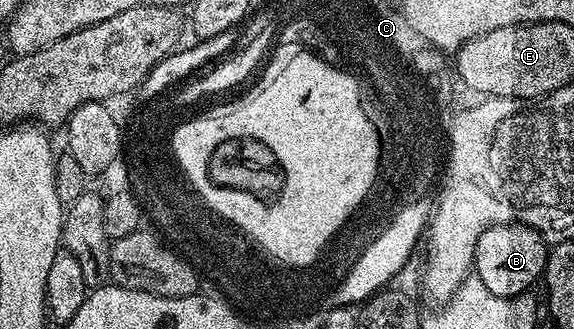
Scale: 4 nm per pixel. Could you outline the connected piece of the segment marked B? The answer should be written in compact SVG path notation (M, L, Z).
M499 224L485 228L483 234L479 234L473 272L493 294L509 299L528 293L532 284L544 277L548 260L549 248L541 233L528 228L526 224Z

